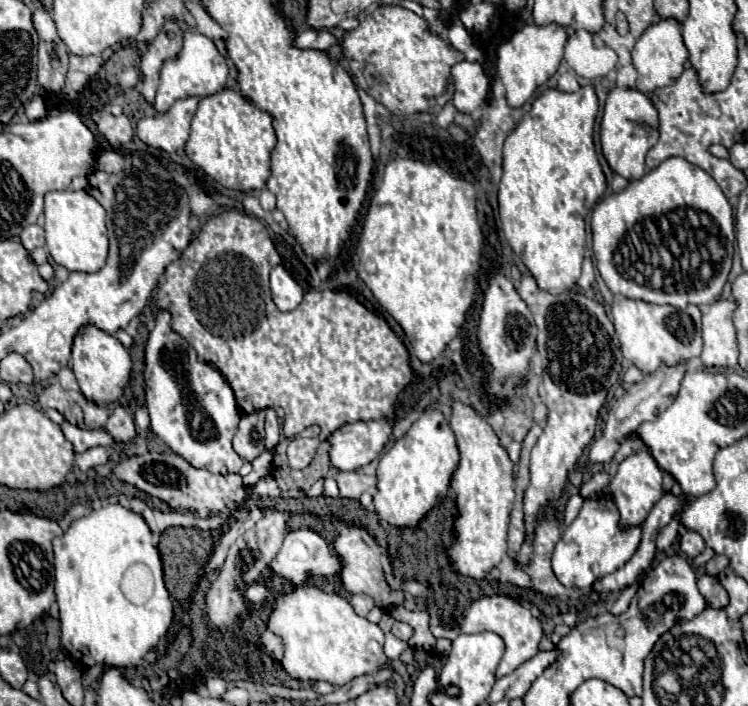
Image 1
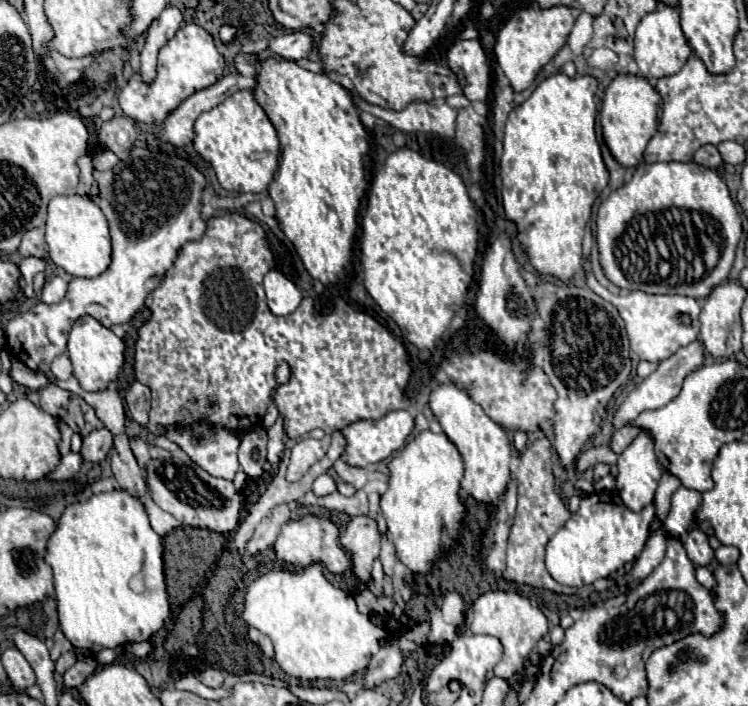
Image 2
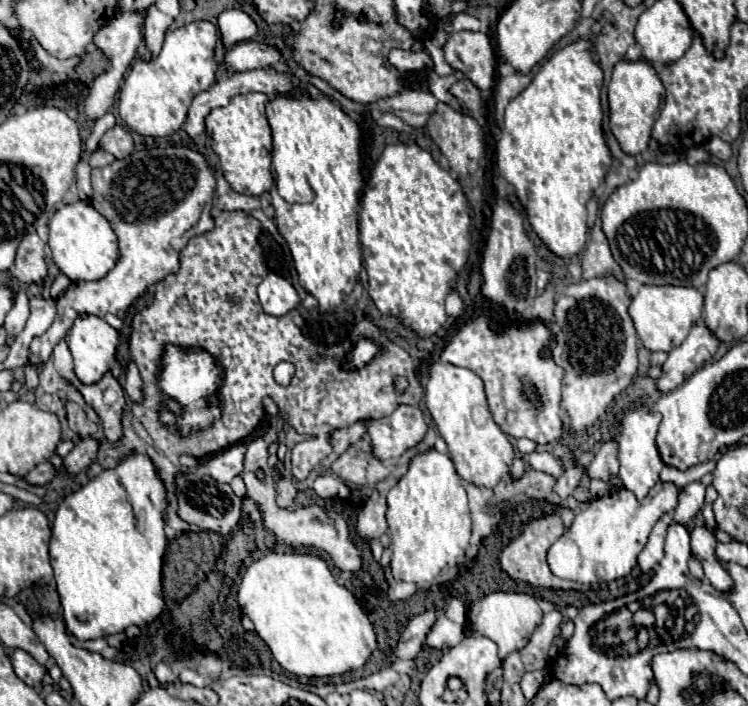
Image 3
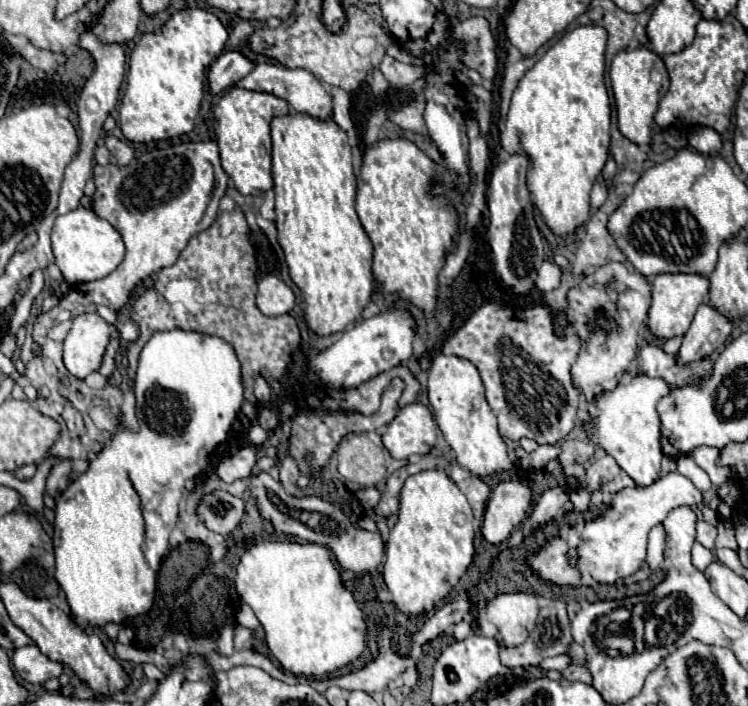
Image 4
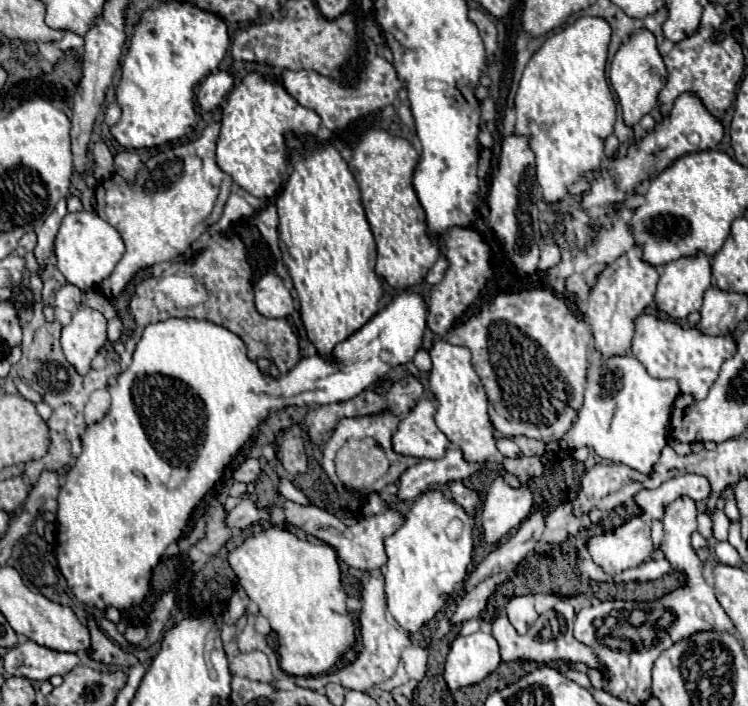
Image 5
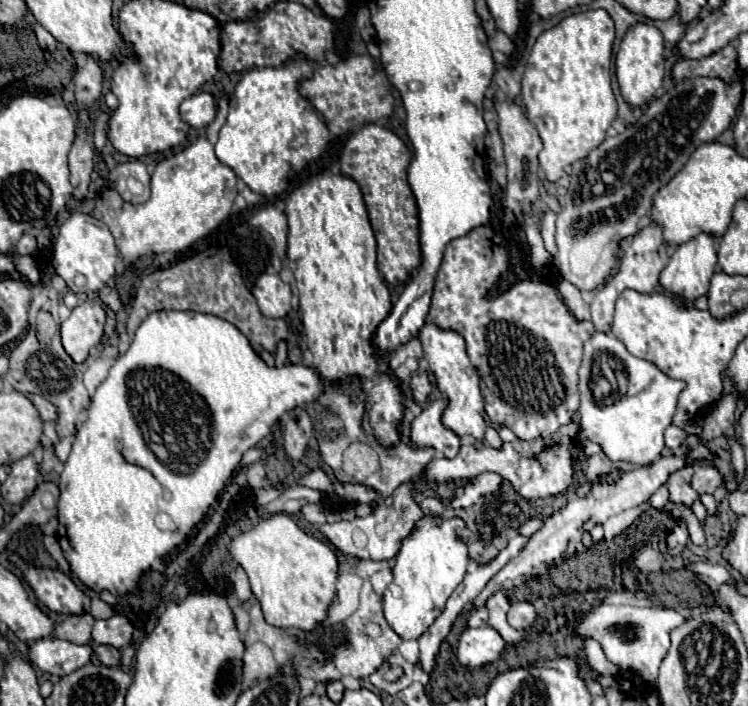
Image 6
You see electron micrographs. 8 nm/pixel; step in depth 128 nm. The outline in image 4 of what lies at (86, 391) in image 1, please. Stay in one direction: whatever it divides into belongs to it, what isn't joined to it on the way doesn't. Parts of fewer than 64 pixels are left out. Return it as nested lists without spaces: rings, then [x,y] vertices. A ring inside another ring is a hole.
[[[80,314],[64,340],[64,364],[76,378],[86,378],[102,364],[110,342],[110,326],[98,314]]]

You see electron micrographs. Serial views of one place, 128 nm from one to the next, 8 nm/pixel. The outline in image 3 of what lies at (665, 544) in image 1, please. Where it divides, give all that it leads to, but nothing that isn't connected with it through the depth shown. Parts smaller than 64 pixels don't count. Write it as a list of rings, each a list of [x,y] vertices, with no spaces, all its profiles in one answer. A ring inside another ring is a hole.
[[[709,473],[702,477],[698,482],[692,482],[688,486],[684,486],[680,492],[678,492],[678,506],[674,510],[674,522],[676,524],[690,524],[696,514],[702,510],[704,506],[704,492],[706,492],[706,486],[712,483],[713,474]]]

